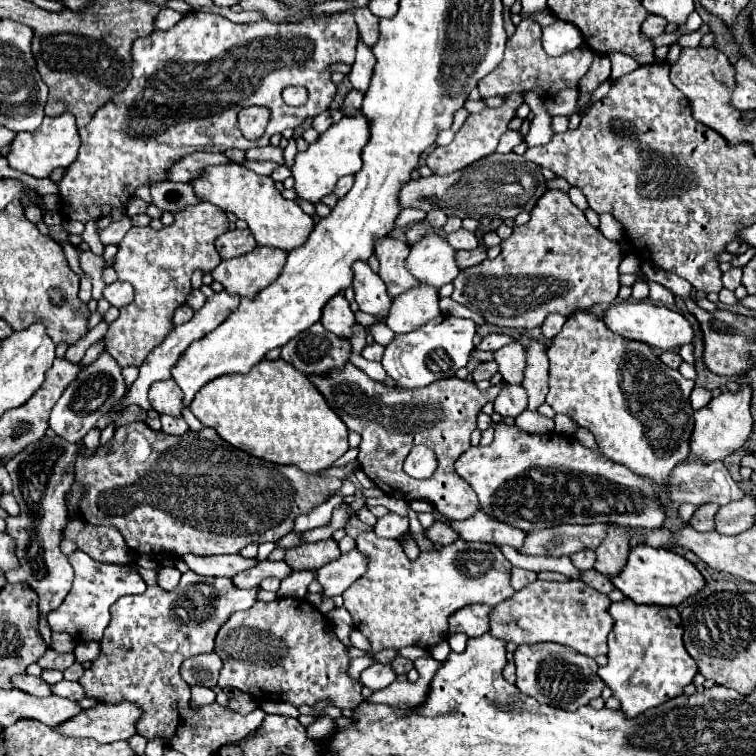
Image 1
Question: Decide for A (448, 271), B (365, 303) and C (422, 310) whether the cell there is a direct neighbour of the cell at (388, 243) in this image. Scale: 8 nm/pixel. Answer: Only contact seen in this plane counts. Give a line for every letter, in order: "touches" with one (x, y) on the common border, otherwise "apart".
A: touches (407, 269)
B: touches (385, 285)
C: touches (405, 291)

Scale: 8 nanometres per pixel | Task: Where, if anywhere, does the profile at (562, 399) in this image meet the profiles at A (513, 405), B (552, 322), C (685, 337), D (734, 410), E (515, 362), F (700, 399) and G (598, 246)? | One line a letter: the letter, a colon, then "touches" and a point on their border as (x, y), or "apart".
A: apart
B: touches (561, 328)
C: touches (623, 335)
D: touches (690, 435)
E: apart
F: touches (690, 399)
G: touches (576, 307)

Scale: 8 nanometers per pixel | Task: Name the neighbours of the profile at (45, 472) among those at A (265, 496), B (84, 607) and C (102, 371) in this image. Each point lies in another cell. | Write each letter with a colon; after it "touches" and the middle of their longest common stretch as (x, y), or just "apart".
A: touches (74, 463)
B: touches (72, 580)
C: touches (67, 439)

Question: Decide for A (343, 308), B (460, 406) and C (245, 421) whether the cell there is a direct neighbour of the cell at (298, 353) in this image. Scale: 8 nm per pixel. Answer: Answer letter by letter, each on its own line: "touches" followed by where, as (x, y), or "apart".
A: touches (332, 332)
B: touches (328, 370)
C: touches (293, 366)

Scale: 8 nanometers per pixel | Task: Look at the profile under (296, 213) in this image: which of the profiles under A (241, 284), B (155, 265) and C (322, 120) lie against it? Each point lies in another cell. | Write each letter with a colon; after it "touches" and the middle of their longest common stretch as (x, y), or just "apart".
A: touches (273, 246)
B: touches (214, 205)
C: apart

